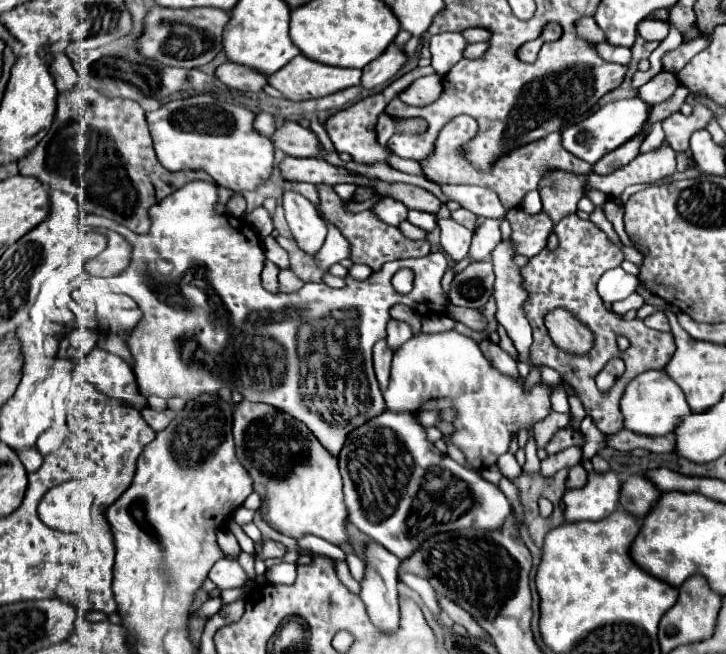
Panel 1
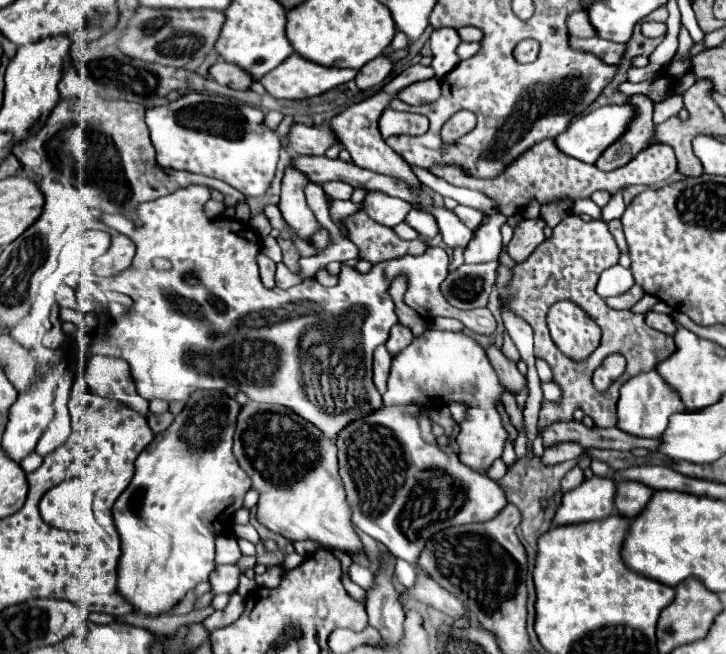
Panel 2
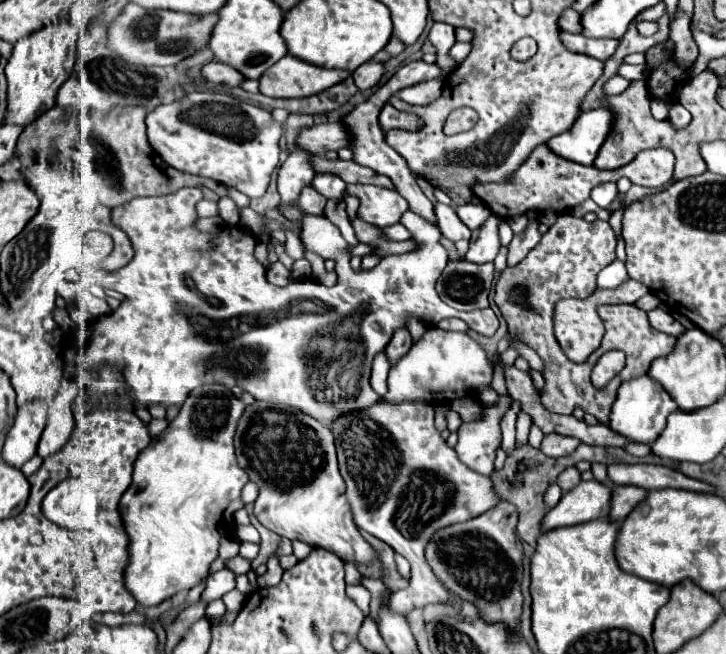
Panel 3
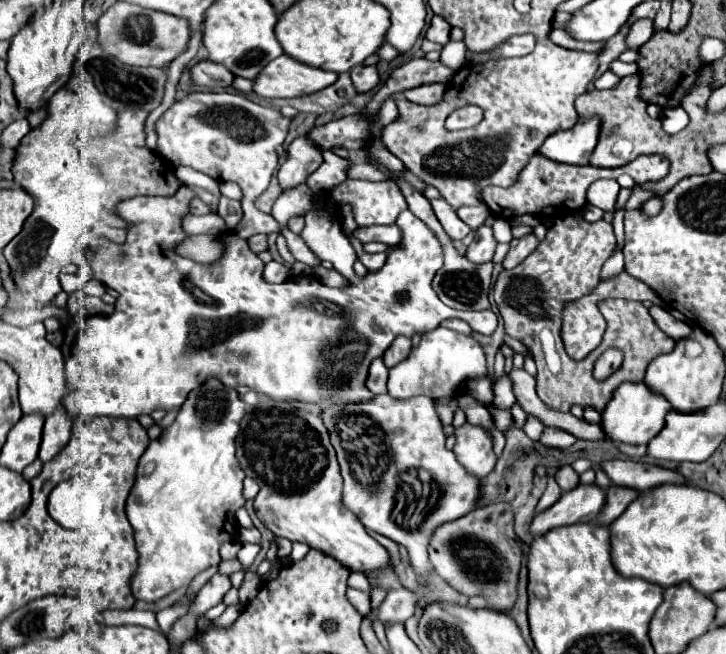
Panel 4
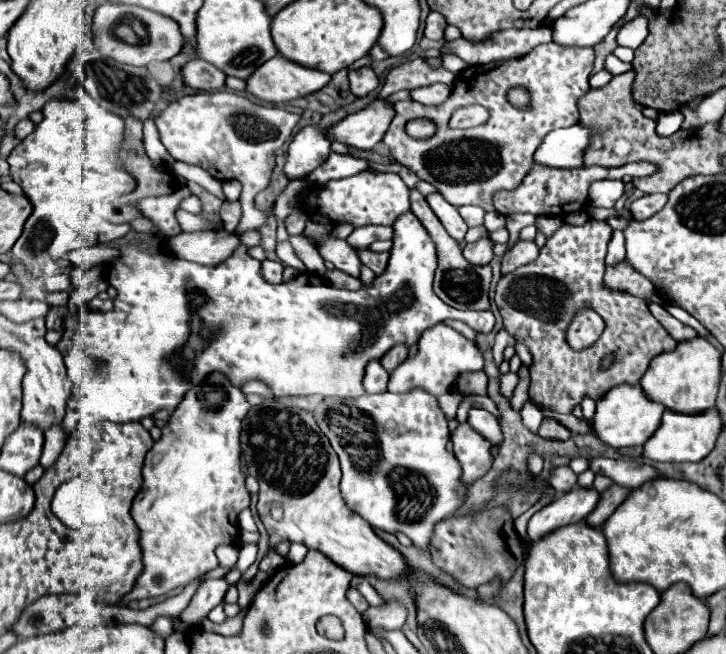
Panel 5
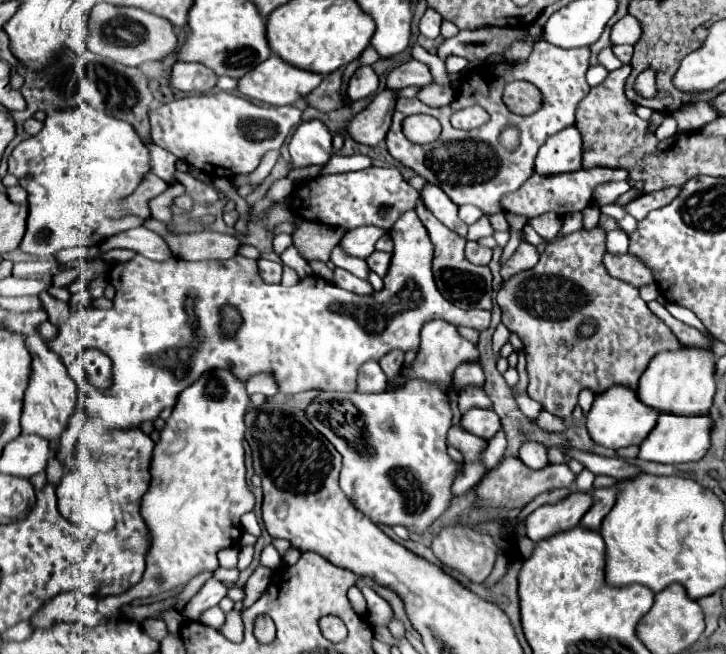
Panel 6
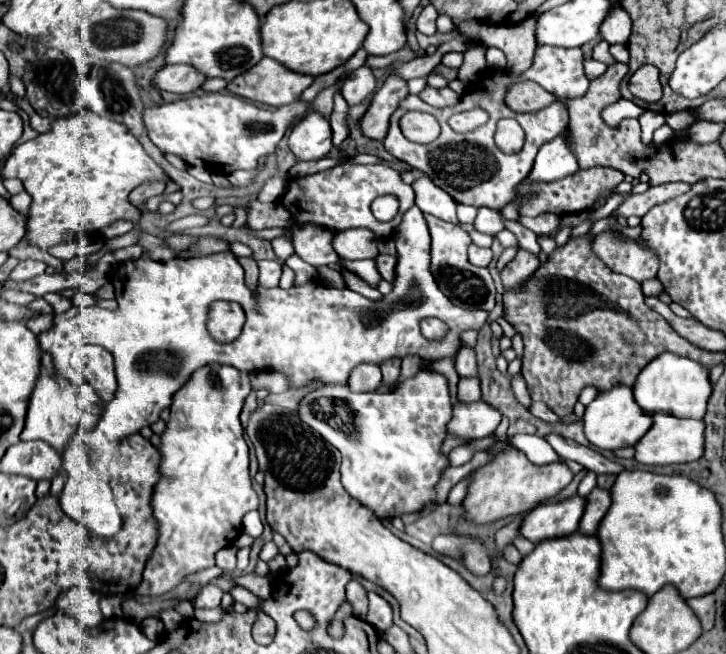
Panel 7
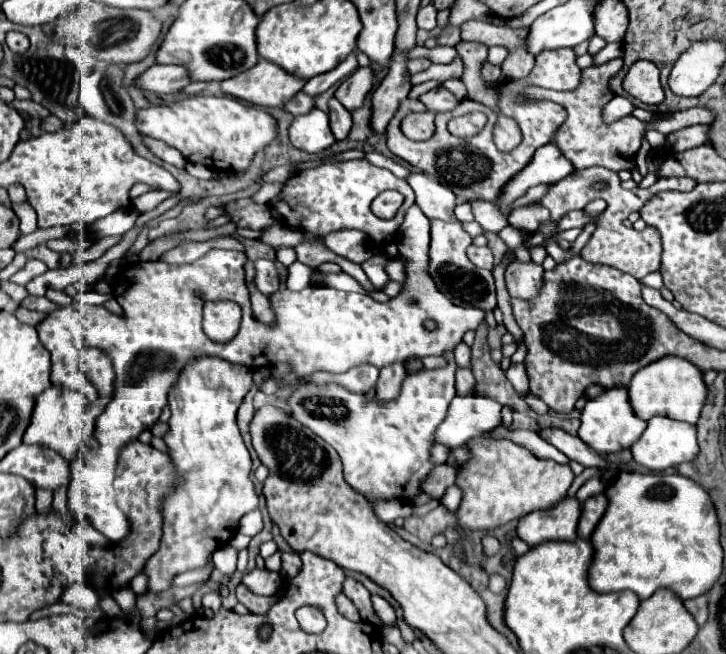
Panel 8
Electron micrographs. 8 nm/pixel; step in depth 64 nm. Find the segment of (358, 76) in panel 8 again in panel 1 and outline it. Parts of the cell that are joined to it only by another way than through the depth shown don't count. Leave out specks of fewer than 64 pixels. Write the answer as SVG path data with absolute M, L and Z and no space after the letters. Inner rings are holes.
M396 44L388 46L378 58L374 58L362 72L362 86L364 88L378 88L388 84L398 72L400 68L406 64L408 56L404 54L402 48L398 48Z

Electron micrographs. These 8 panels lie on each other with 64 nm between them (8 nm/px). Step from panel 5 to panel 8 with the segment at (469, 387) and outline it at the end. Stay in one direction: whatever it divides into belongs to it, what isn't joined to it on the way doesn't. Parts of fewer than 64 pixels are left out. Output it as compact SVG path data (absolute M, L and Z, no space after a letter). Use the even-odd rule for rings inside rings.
M460 342L460 344L456 346L454 356L456 356L458 368L470 368L470 348L468 348L464 342Z

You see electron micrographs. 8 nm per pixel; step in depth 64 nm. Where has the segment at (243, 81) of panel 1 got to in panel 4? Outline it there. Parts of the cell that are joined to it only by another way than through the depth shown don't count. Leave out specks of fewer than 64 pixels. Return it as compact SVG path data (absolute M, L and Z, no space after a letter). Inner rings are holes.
M210 60L198 62L192 66L192 80L200 86L210 86L210 88L230 88L234 82L234 74L228 72L226 66L214 64Z

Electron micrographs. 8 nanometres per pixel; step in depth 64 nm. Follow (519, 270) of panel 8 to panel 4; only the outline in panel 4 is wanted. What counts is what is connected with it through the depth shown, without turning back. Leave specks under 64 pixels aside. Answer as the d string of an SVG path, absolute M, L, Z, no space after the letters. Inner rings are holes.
M534 232L526 234L522 238L514 238L510 242L510 252L508 252L506 260L504 260L504 268L510 270L510 268L518 266L528 254L532 254L536 250L536 246L538 246L538 238L534 236Z

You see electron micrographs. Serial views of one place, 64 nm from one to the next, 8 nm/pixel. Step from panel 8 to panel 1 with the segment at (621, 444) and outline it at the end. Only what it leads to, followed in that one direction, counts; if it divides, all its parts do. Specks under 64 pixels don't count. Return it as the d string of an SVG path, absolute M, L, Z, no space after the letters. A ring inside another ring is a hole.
M652 370L636 376L636 380L632 380L624 390L620 406L622 406L626 428L646 436L664 436L660 432L674 432L674 428L680 424L680 418L692 414L684 398L684 392L666 374L666 370Z

